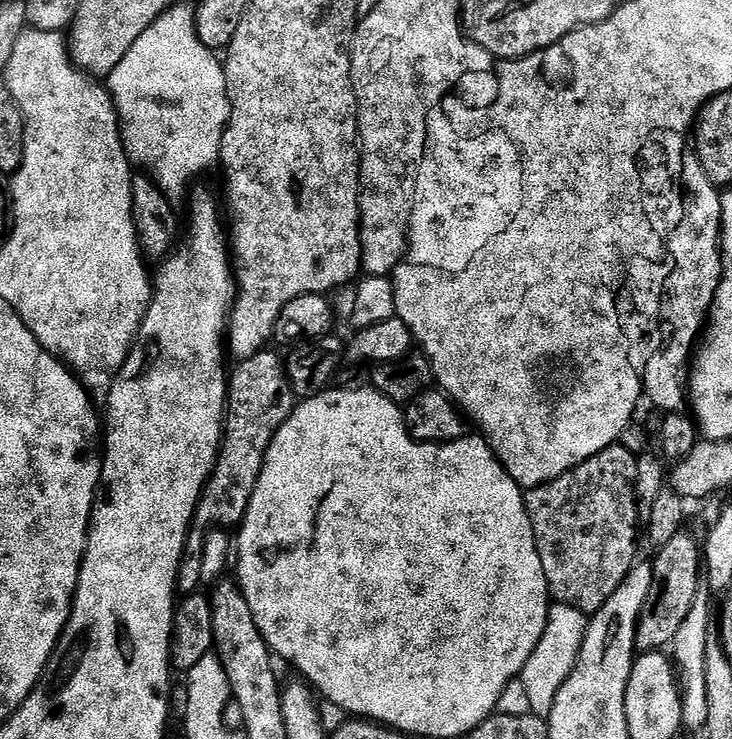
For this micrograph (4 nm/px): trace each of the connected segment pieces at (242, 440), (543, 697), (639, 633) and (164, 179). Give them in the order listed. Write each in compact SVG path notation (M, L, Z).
M265 350L250 358L239 361L231 369L228 377L228 402L224 418L224 439L220 441L220 454L212 467L212 476L204 484L196 513L192 519L192 529L184 547L184 557L180 563L180 573L176 579L177 589L184 594L201 591L202 550L205 533L213 528L232 530L244 521L250 498L254 498L254 486L262 474L266 450L278 434L282 422L290 418L298 397L292 391L288 380L286 360L283 355Z
M553 603L548 609L546 630L542 634L542 642L534 646L534 654L521 670L519 680L526 686L526 694L530 697L530 712L535 716L547 718L554 710L554 698L558 698L558 690L570 678L574 666L578 662L578 654L582 650L582 642L586 638L589 613L574 610L574 606Z
M685 530L674 534L666 546L655 549L656 560L651 561L652 589L636 627L637 653L671 649L682 622L686 622L690 614L690 606L694 606L694 598L702 586L702 544L690 532Z
M178 2L174 7L167 8L166 11L157 18L152 25L142 33L138 38L138 42L134 42L134 46L130 46L130 50L126 50L126 58L122 58L122 62L118 62L118 66L114 66L114 70L109 72L106 77L106 87L112 93L112 101L116 103L116 113L120 119L120 137L124 143L124 149L128 155L128 160L137 169L143 170L147 175L152 177L153 182L168 195L169 200L179 202L180 199L187 197L190 192L188 183L195 176L200 176L203 172L214 169L220 163L220 151L222 150L222 138L224 131L228 125L228 119L232 111L230 110L230 102L228 101L228 87L226 86L226 74L224 66L219 56L213 49L205 46L198 38L196 33L196 10L190 3Z

